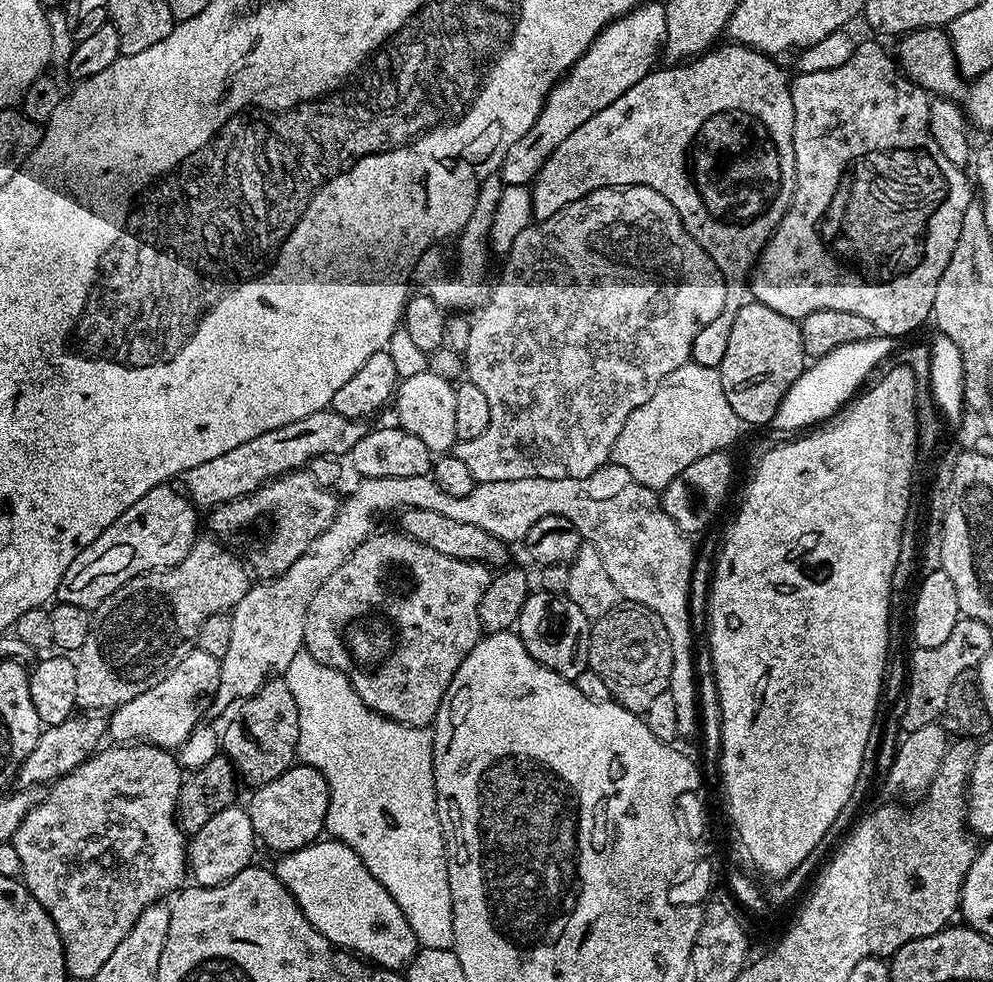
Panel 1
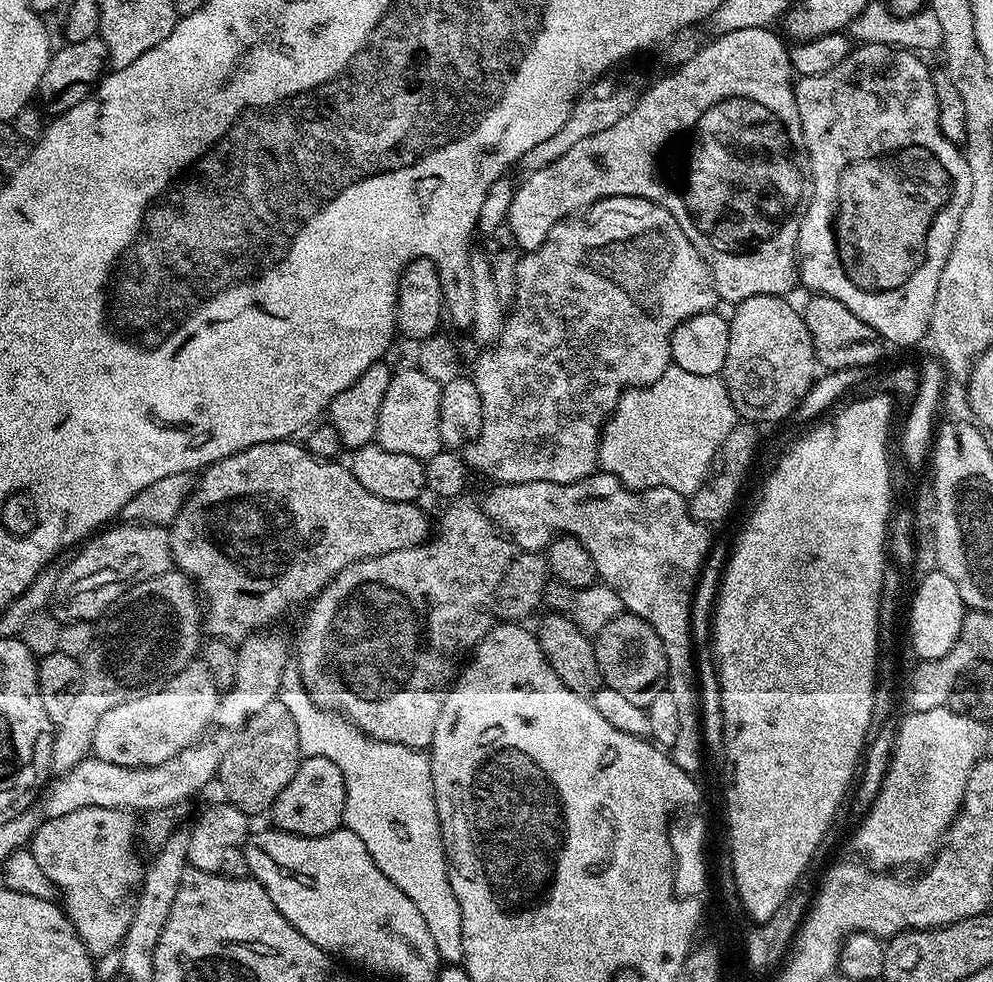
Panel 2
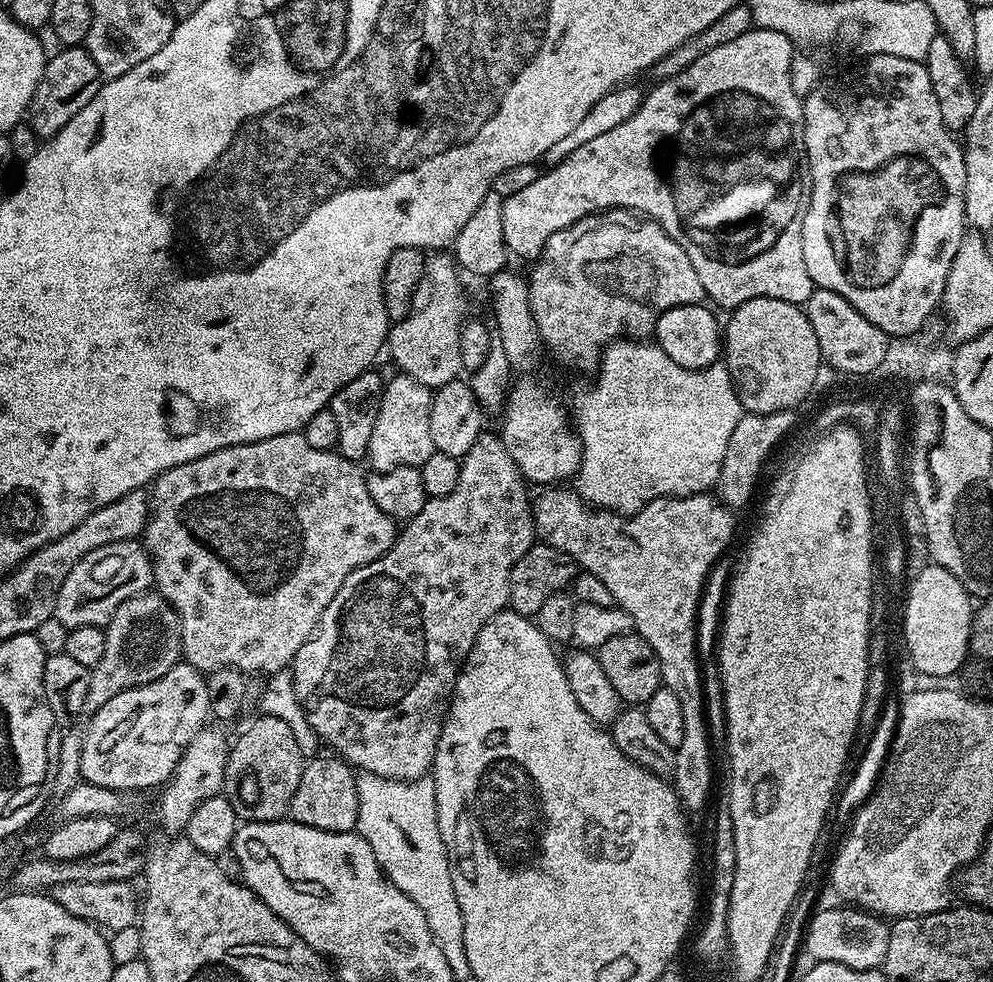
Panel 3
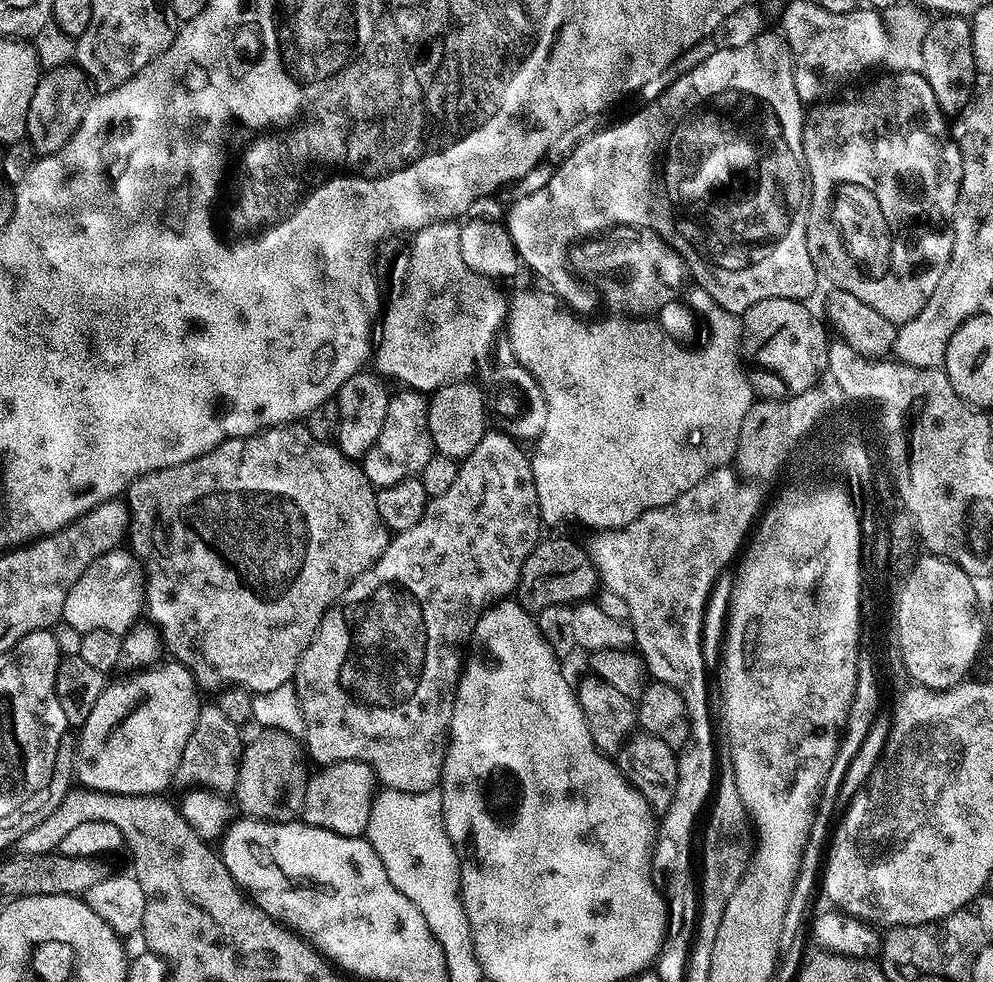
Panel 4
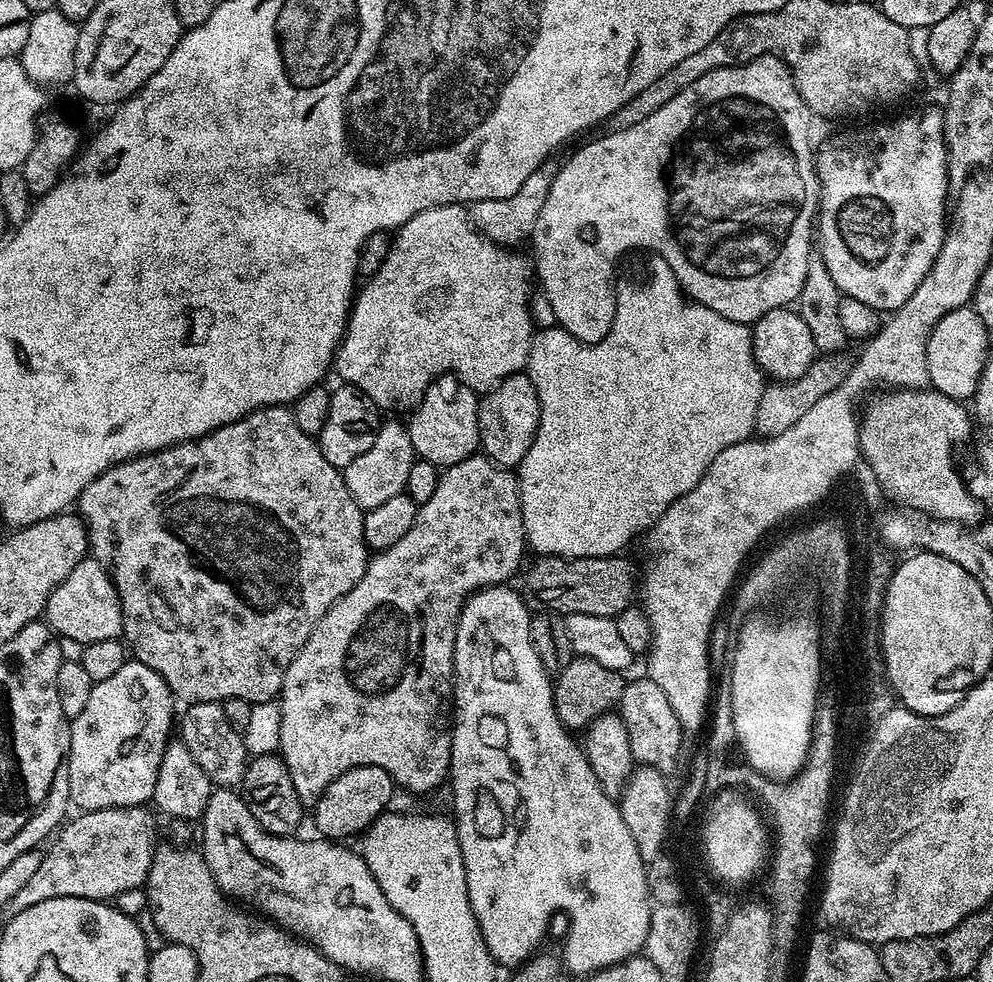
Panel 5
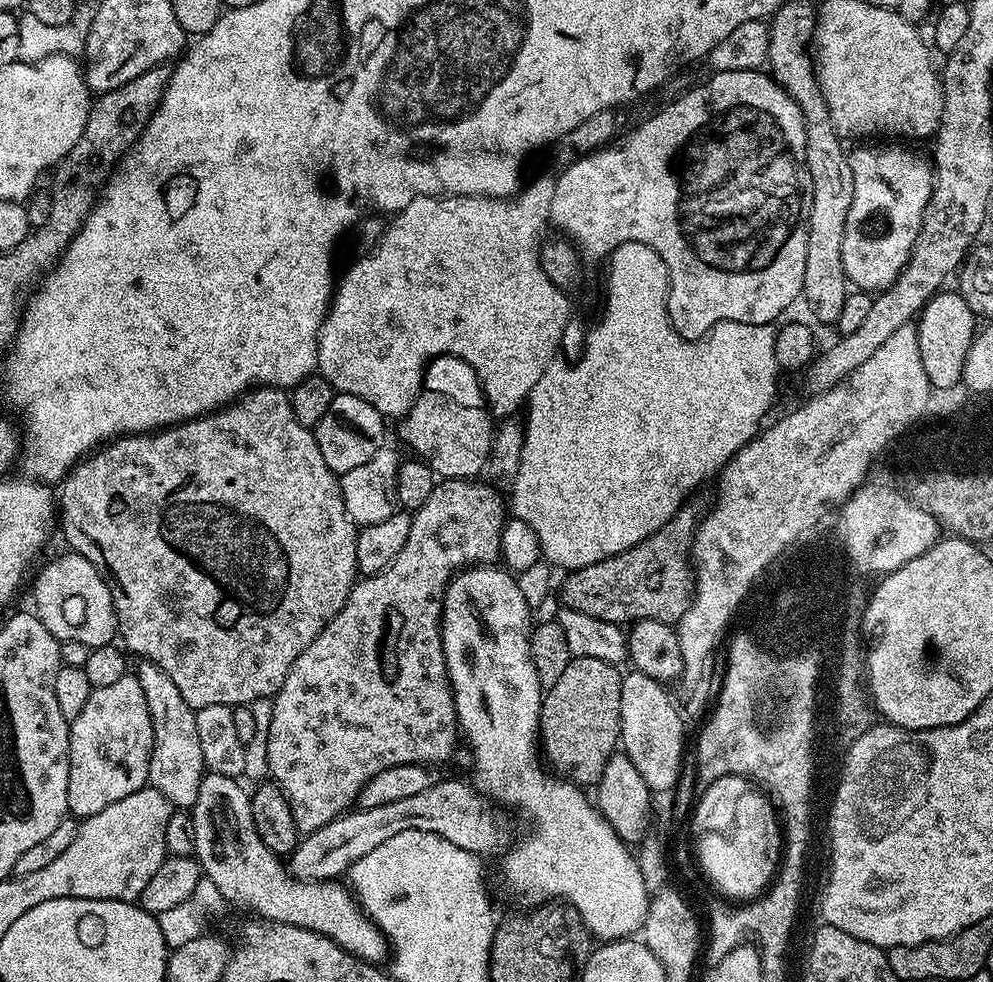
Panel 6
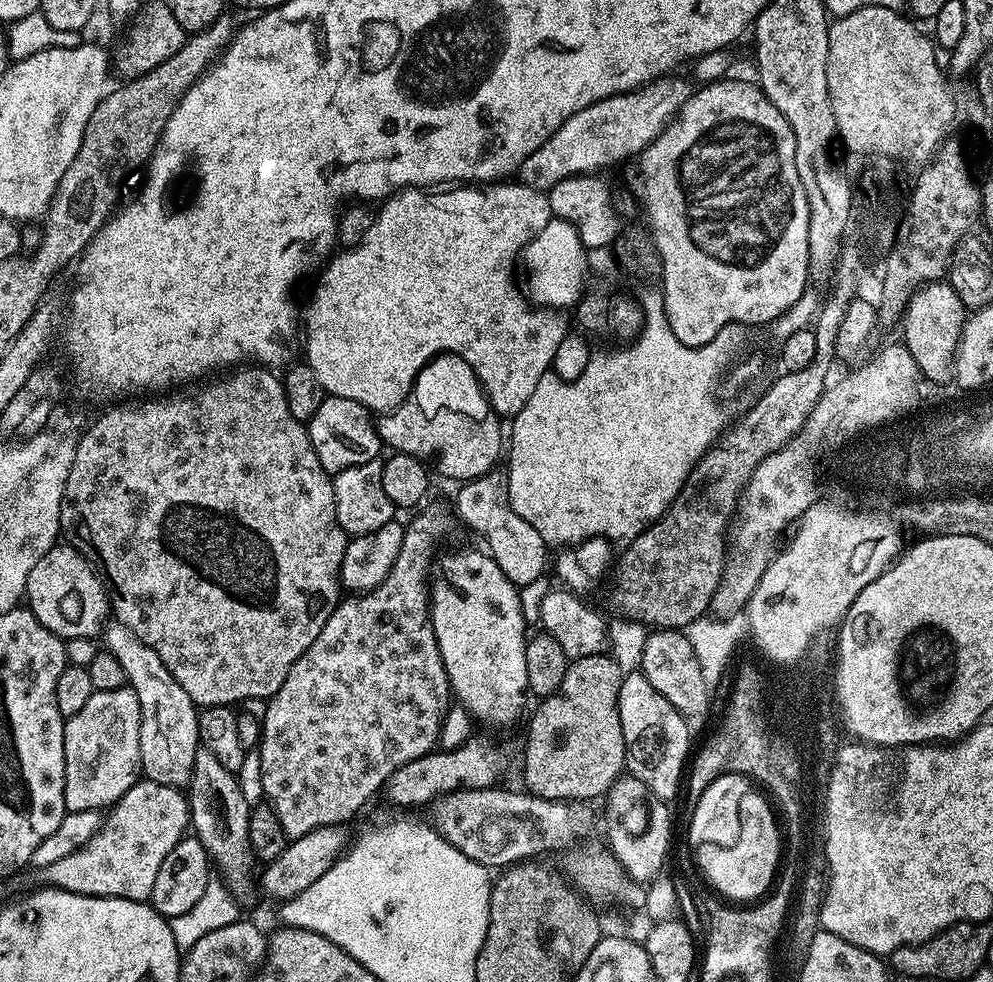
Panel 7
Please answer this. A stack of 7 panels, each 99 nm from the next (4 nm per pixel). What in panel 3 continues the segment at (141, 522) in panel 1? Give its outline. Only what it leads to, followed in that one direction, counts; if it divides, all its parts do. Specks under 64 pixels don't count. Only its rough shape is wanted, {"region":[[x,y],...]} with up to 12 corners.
{"region":[[136,540],[90,550],[66,574],[55,619],[107,625],[149,591],[152,561]]}

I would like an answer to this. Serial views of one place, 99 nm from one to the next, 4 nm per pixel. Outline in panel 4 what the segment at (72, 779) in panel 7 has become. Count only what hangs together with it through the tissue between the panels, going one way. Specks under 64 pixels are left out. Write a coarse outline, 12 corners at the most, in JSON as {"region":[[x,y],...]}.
{"region":[[175,662],[101,687],[74,776],[155,796],[202,701]]}

